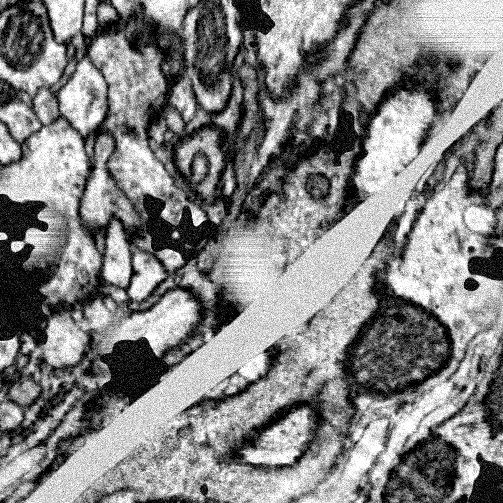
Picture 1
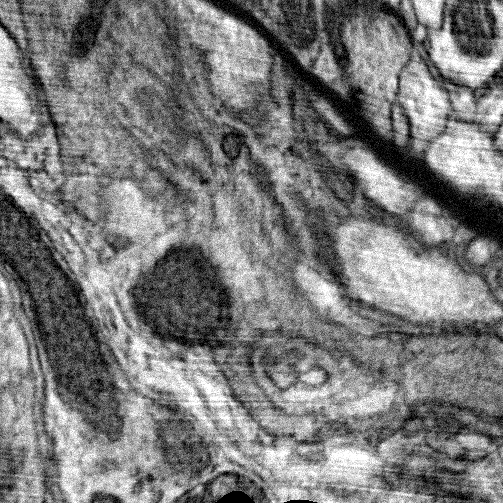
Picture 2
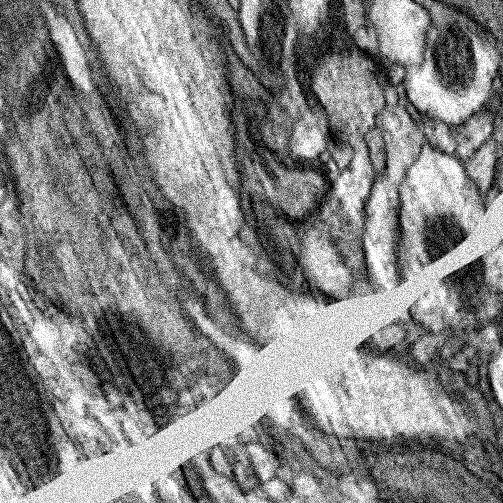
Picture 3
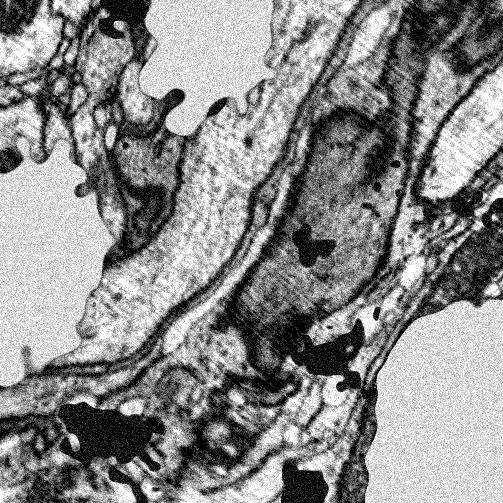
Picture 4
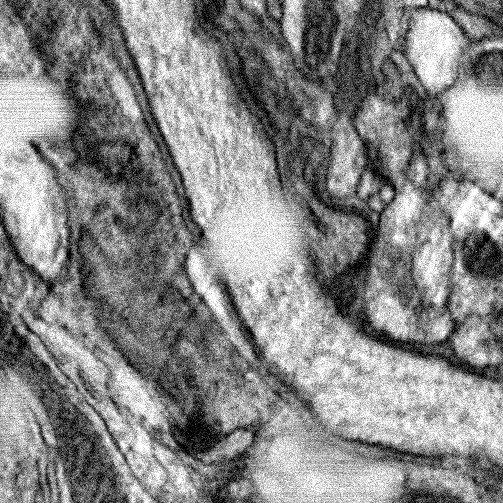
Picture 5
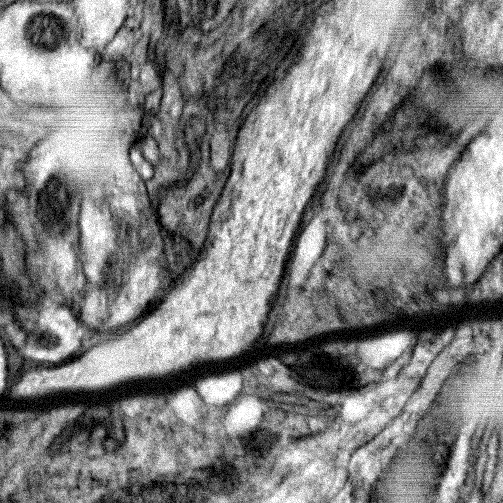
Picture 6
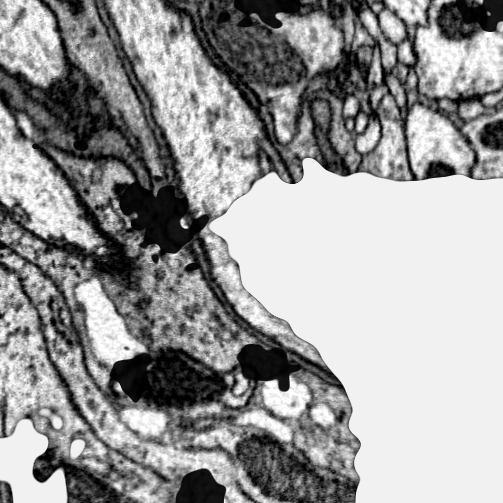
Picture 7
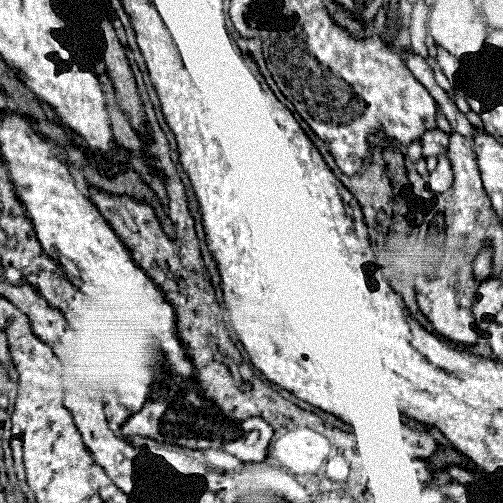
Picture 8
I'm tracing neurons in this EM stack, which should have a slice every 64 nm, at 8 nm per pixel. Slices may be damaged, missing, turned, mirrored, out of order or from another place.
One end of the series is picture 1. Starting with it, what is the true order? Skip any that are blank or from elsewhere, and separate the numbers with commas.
1, 2, 3, 4, 5, 6, 7, 8

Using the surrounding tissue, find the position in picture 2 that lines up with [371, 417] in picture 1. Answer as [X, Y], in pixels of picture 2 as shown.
[214, 372]

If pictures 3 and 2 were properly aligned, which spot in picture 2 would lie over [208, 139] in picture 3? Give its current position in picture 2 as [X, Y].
[258, 68]

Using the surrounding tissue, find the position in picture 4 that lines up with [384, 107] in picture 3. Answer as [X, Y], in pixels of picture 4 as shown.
[74, 64]

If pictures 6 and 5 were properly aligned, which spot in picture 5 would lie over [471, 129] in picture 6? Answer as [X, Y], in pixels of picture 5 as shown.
[54, 157]

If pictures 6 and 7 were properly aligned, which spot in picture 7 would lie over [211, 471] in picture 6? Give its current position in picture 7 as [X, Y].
[301, 470]

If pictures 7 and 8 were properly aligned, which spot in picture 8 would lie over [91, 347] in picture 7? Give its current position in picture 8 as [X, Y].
[110, 396]

